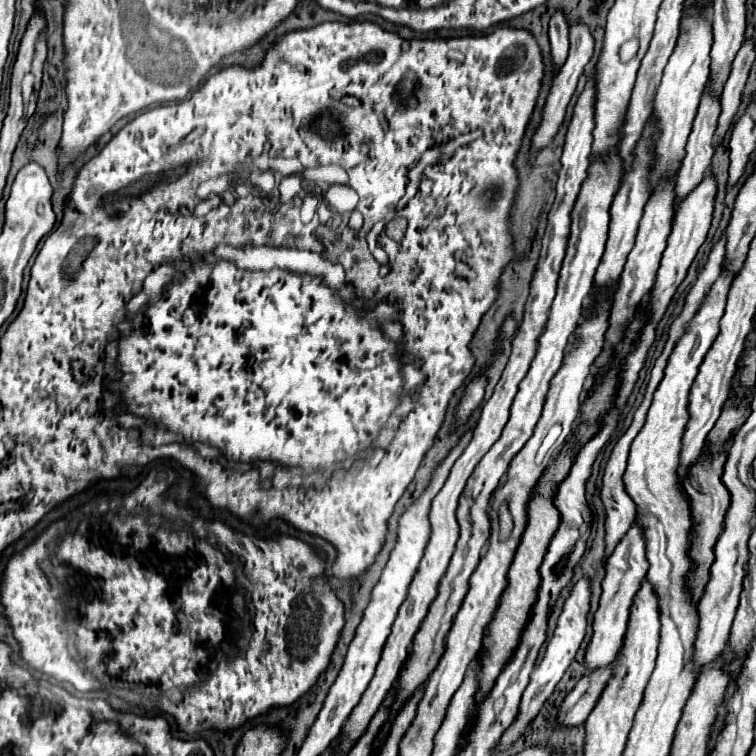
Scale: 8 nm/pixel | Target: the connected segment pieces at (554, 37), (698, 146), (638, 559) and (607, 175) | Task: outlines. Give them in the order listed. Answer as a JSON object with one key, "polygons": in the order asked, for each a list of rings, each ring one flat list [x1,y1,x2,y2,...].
{"polygons":[[[555,13,549,21,549,39,551,39,551,61,553,61,553,73,559,73,567,59,569,51,569,25,563,17,563,13]],[[709,79,695,115,693,131,689,135,685,147,685,159,677,177,677,193,685,197,687,191,695,189,695,185,703,179,705,171,713,159,713,135,717,131,717,121,721,115,721,97,713,95,713,81]],[[637,523,627,531,627,535,615,547,615,553,607,559,607,575,603,579,603,593,599,599,599,609,593,615,593,635,585,651,585,675,591,675,597,669,609,667,623,643,623,633,627,629,627,609,631,605,633,595,637,593,643,577,647,575,647,559,643,549,643,537]],[[625,119,621,121,619,127,619,143,615,145,615,149,611,147,605,155,597,155,587,171,587,179,581,185,579,197,573,205,571,211,571,233,569,233,569,241,567,241,567,251,565,251,565,259,563,259,563,267,559,273,559,283,557,283,557,295,551,307,551,315,547,321,547,329,543,333,543,337,539,337,539,349,537,355,531,363,531,369,527,371,525,379,519,383,519,393,515,395,515,401,511,405,511,417,501,433,501,437,497,439,497,443,485,453,485,457,477,463,475,471,471,473,461,497,459,497,459,507,457,507,457,523,459,523,459,541,455,545,455,553,451,557,451,563,439,583,439,593,433,599,433,603,429,605,429,611,425,615,425,619,421,621,419,631,413,637,411,643,411,651,407,655,407,661,397,677,395,683,395,695,393,701,389,705,389,719,385,721,385,725,379,729,379,733,375,735,375,741,371,743,371,755,379,753,381,745,385,743,389,729,395,721,395,717,399,715,399,711,403,709,403,705,417,693,417,689,421,691,425,681,429,679,429,675,435,671,443,651,445,651,445,637,451,629,453,617,459,611,459,605,463,603,467,589,469,589,469,577,475,571,479,557,481,557,481,549,485,547,487,539,489,539,489,517,487,517,487,507,491,501,491,495,495,493,495,489,499,487,511,459,523,449,523,445,531,439,535,423,539,421,541,409,543,409,543,401,549,389,549,381,551,377,559,371,561,361,563,361,563,353,569,341,569,335,573,333,585,299,593,287,593,277,595,277,595,269,599,267,599,261,603,257,605,251,605,243,607,243,607,231,609,231,609,209,611,209,611,201,615,199,621,179,623,179,623,157,619,155,619,147,621,147,621,139,623,139,623,125]]]}

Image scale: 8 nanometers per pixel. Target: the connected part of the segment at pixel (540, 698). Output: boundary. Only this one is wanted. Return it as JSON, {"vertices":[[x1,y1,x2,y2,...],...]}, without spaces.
{"vertices":[[579,579,573,589,571,589,571,595,567,597,565,605,563,605,563,613,559,615,559,621,557,621,557,627,555,627,555,633,553,633,553,639,549,641,547,645,547,653,543,657,543,661,533,669,531,673,531,679,529,679,529,685,525,687,523,691,523,697,521,697,521,703,519,703,519,711,517,711,517,717,513,719,513,723,503,731,501,739,497,741,497,745,493,747,491,753,503,753,505,749,509,749,519,737,523,737,525,729,533,723,533,719,537,717,537,713,541,711,543,703,549,699,549,695,553,693,555,685,561,681,563,673,567,671,569,663,573,661,583,637,585,637,585,627,587,627,587,611,589,611,589,597,591,597,591,591,589,591,589,581,587,579]]}

